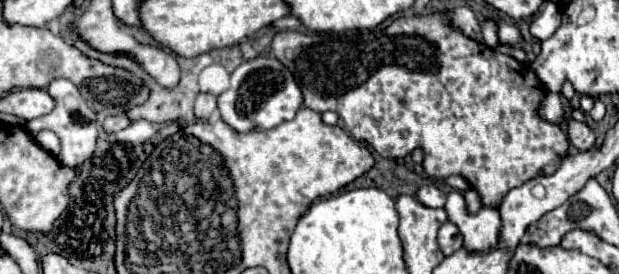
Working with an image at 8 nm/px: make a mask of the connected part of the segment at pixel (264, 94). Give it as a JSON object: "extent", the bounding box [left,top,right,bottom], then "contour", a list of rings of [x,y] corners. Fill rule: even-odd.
{"extent":[217,57,303,131],"contour":[[[255,57],[241,63],[231,75],[231,87],[221,93],[217,101],[223,121],[237,131],[277,127],[279,123],[293,119],[301,103],[303,95],[293,75],[273,57]]]}

